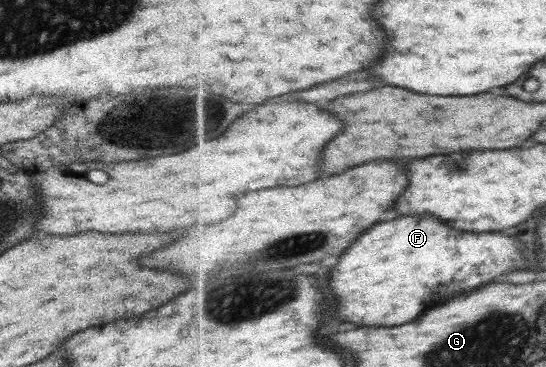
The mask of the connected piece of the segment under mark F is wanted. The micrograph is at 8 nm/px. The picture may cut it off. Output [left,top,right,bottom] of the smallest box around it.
[331,215,529,327]

